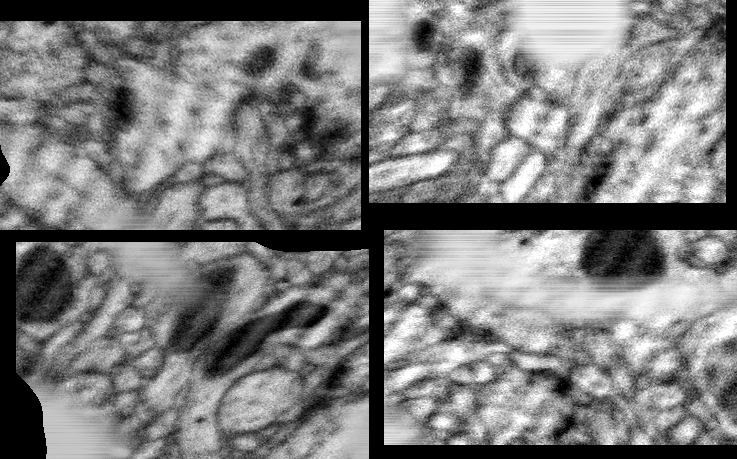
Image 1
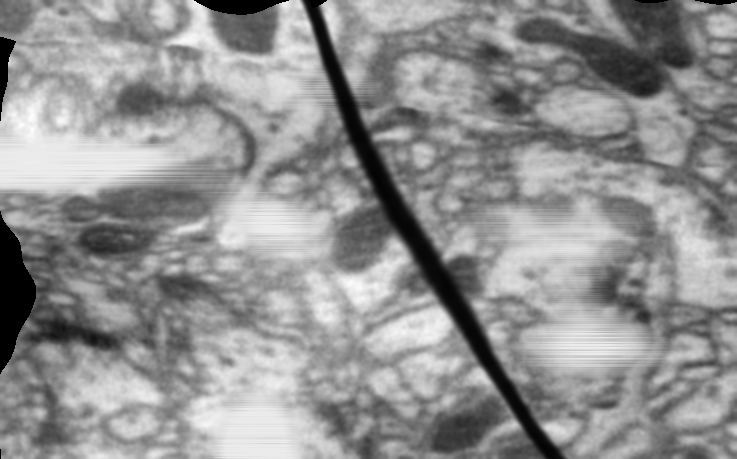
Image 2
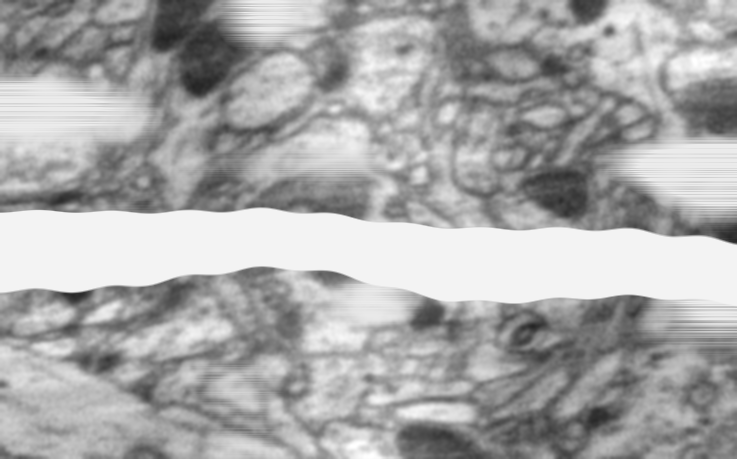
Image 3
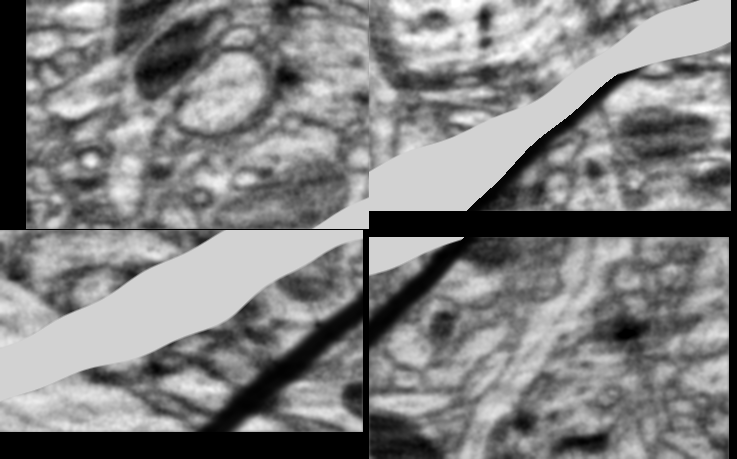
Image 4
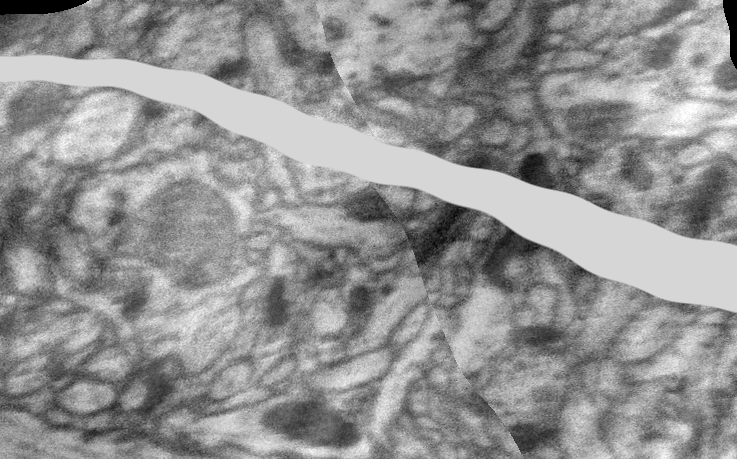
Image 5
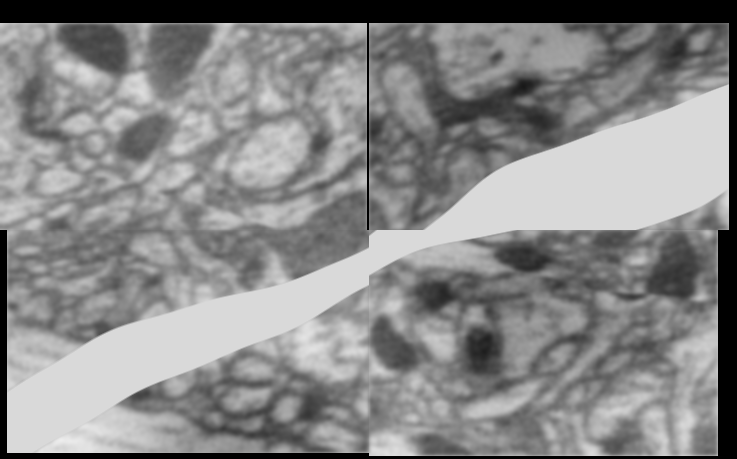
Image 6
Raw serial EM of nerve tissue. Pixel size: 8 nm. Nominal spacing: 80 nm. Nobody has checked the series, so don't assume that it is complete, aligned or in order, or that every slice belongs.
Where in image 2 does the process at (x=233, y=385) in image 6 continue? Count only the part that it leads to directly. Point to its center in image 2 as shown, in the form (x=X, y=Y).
(x=686, y=348)

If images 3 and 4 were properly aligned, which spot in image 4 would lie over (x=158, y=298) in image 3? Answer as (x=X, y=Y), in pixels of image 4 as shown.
(x=107, y=224)

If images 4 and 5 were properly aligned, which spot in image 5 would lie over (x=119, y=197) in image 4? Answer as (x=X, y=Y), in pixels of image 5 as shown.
(x=18, y=259)

